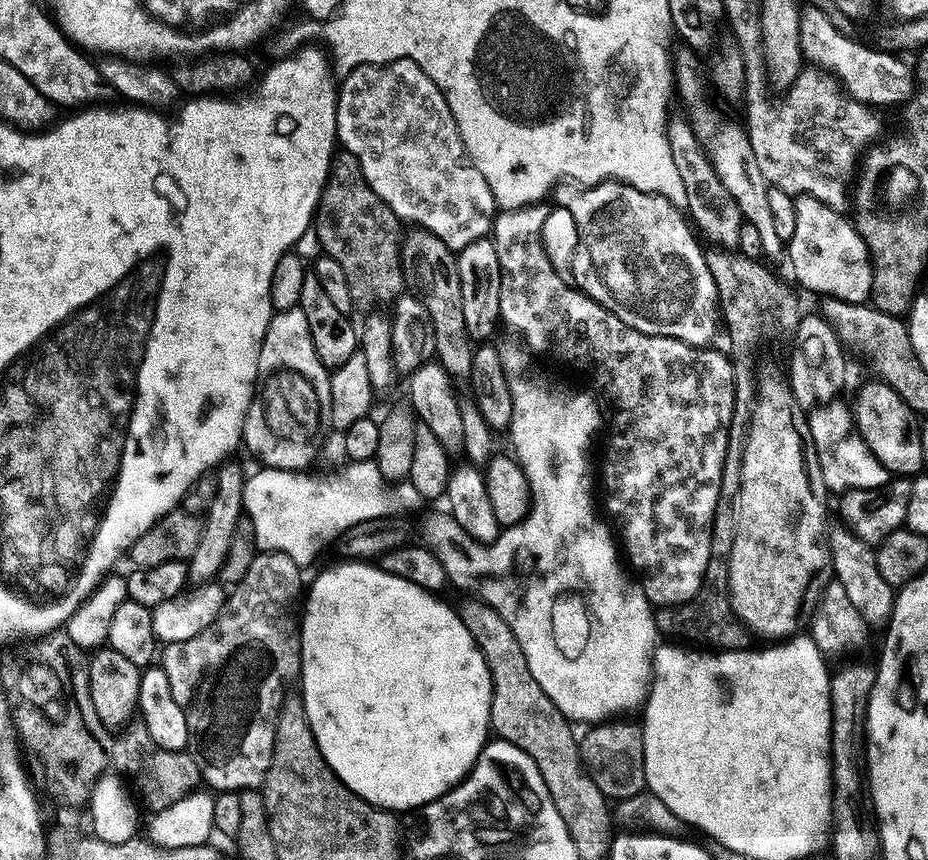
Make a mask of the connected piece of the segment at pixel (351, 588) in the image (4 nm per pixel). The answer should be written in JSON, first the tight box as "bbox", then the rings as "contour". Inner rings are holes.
{"bbox":[299,562,492,814],"contour":[[[352,562],[356,564],[332,564],[325,572],[316,576],[312,589],[306,592],[306,607],[299,621],[301,639],[306,642],[307,689],[304,693],[304,711],[310,730],[314,734],[320,753],[326,758],[335,774],[354,794],[376,808],[386,808],[393,814],[408,812],[411,808],[423,809],[424,805],[445,796],[471,772],[480,756],[480,751],[490,739],[492,715],[492,675],[488,663],[484,661],[476,639],[462,622],[455,607],[443,604],[439,595],[418,587],[406,578],[377,566],[372,562]]]}

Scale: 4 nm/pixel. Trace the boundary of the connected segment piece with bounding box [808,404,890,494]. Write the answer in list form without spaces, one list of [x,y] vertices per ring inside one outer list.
[[[824,404],[808,420],[808,432],[816,447],[816,460],[820,463],[820,476],[824,484],[835,494],[843,494],[853,488],[883,489],[889,472],[882,466],[857,435],[854,435],[852,415],[840,404]]]

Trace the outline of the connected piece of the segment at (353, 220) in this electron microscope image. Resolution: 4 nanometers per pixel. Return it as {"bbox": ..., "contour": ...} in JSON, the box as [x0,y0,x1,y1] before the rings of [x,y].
{"bbox":[314,151,405,309],"contour":[[[341,151],[335,157],[328,185],[320,196],[314,231],[321,249],[342,266],[349,283],[350,298],[357,309],[372,308],[375,304],[392,306],[405,295],[400,227],[400,217],[378,198],[378,194],[374,194],[362,174],[360,163],[349,152]]]}

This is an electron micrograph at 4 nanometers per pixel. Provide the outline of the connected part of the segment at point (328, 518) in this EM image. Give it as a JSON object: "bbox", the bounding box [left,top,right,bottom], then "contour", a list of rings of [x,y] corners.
{"bbox":[244,459,393,566],"contour":[[[375,459],[346,463],[337,476],[308,476],[303,471],[288,471],[261,467],[244,482],[244,511],[246,520],[252,523],[251,535],[260,552],[281,552],[295,564],[307,566],[316,560],[316,555],[327,546],[328,540],[338,532],[347,533],[357,525],[372,519],[386,517],[393,511],[392,496],[388,493],[389,481],[385,480]]]}

